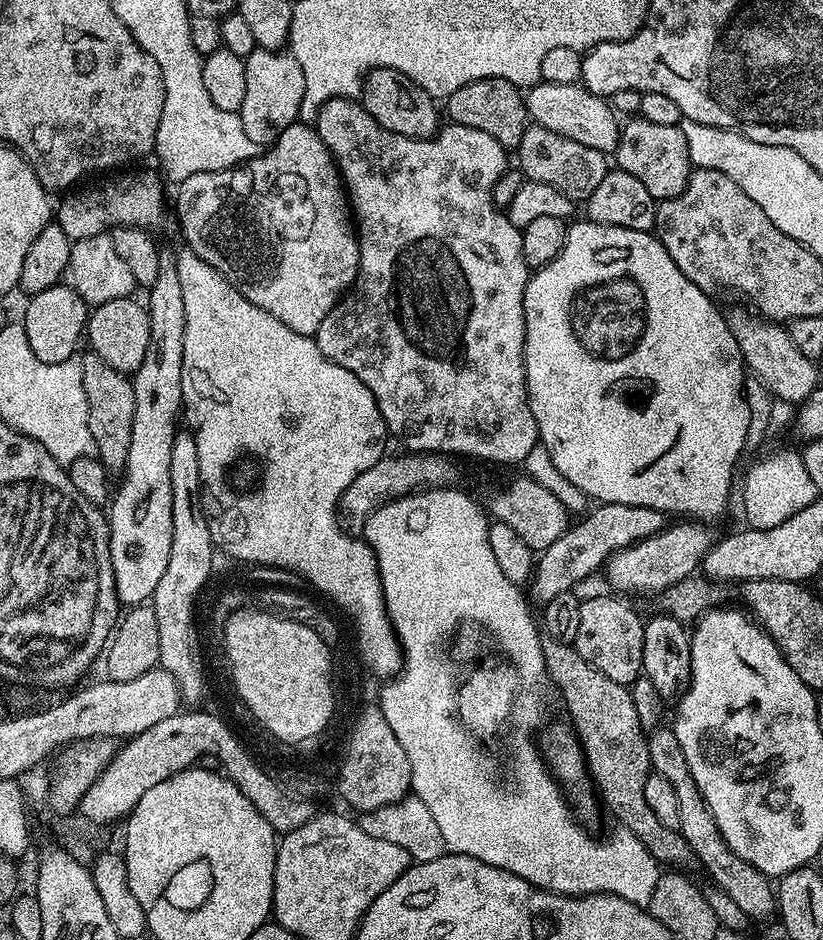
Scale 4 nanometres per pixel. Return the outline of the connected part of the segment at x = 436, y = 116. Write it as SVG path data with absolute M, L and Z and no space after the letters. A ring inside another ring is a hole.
M374 68L364 78L362 103L365 110L386 130L406 138L426 140L436 135L442 124L442 112L436 109L437 101L406 74L393 68Z

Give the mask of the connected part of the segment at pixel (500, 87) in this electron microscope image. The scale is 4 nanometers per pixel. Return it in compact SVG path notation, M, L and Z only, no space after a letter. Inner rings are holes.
M482 78L470 82L454 90L454 94L446 98L446 104L448 104L446 116L451 123L482 130L483 133L490 134L495 141L500 142L507 150L519 149L522 134L528 129L530 123L528 106L521 89L502 78Z

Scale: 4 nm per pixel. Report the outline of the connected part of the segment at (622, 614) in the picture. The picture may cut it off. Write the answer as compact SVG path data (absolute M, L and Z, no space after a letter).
M612 596L581 599L578 610L578 634L574 647L578 650L578 654L582 654L582 658L586 658L586 662L590 662L590 666L594 666L594 670L602 670L606 678L630 686L644 671L642 666L644 620L624 601L627 599Z

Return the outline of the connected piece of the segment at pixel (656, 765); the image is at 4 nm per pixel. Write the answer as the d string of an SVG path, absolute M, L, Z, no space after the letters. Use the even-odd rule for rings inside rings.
M661 726L653 728L647 733L648 749L653 773L674 786L674 794L678 797L678 831L695 854L699 867L708 871L708 876L715 887L722 889L730 898L734 898L734 906L742 910L753 921L758 922L763 916L777 911L774 884L767 876L763 876L758 869L750 866L730 846L718 830L718 822L710 814L694 778L690 774L690 766L686 766L686 754L682 754L682 746L678 742L675 731L671 727Z

